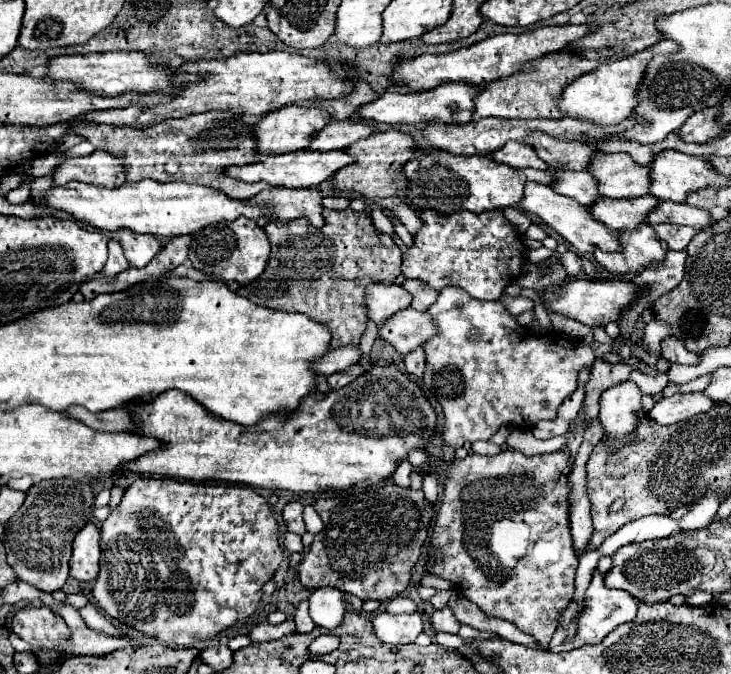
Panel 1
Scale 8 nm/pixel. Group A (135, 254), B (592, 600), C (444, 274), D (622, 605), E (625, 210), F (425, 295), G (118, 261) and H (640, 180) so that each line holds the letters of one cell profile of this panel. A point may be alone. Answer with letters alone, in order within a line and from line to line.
A
B D
C
E
F
G
H

